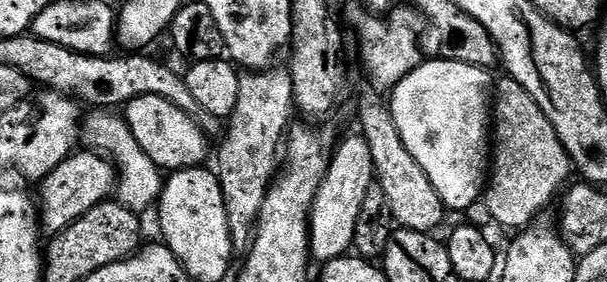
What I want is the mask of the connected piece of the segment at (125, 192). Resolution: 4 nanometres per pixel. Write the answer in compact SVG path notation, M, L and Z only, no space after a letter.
M94 112L85 119L80 134L87 147L98 152L105 152L112 156L116 163L116 198L123 206L135 212L143 212L155 205L162 196L164 185L163 171L154 161L140 148L136 136L131 132L125 117L116 115L114 112Z

